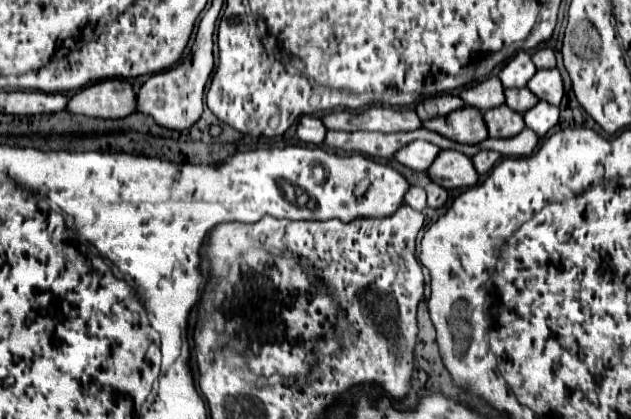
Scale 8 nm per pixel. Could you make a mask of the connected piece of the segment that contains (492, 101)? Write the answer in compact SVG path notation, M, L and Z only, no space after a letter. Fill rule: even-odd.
M490 75L488 79L478 81L472 87L466 87L460 97L464 99L466 105L480 109L482 113L486 113L492 107L500 107L504 103L504 87L498 79L498 75Z

